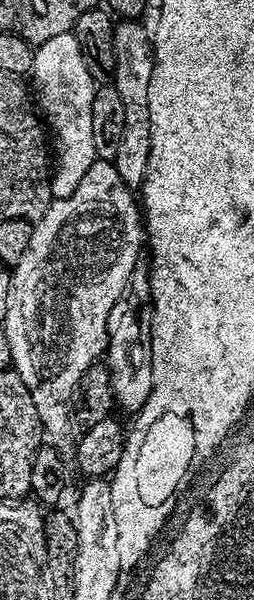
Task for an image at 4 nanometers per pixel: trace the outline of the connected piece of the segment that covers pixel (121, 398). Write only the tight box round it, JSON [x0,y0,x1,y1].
[107,262,153,414]

